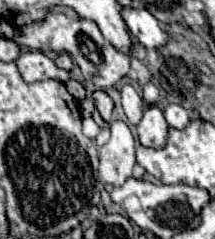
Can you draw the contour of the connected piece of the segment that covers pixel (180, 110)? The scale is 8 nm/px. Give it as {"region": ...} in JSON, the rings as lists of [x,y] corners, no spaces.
{"region":[[[169,104],[165,108],[165,120],[167,120],[169,126],[181,130],[181,128],[185,128],[189,124],[191,118],[189,118],[189,112],[181,104]]]}

